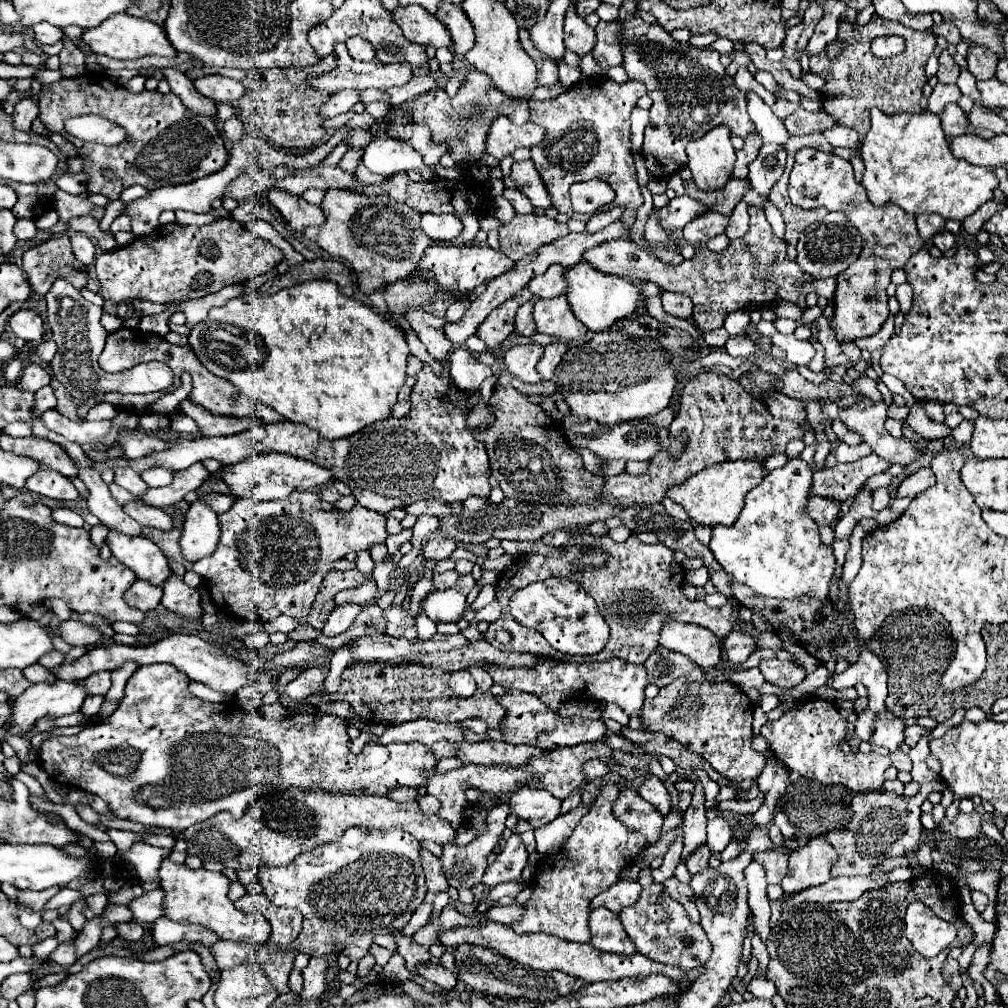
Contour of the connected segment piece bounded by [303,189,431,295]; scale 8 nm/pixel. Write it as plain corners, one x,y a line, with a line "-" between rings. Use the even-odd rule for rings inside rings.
327,189
321,209
325,213
325,223
303,229
303,235
329,255
351,263
359,287
367,295
375,289
385,289
385,285
397,279
407,279
431,245
431,239
423,235
419,227
421,215
387,195
367,197
347,189

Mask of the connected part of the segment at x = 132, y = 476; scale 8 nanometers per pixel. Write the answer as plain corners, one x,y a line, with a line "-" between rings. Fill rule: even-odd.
125,465
125,467
115,467
115,483
127,491
131,491
133,495
141,495
147,485
143,483
143,479
133,471
131,465

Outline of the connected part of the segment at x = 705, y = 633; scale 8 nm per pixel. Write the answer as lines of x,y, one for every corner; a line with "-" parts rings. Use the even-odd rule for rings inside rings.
671,617
663,621
659,645
689,657
703,669
717,665
723,657
721,641
709,629
691,623
681,623

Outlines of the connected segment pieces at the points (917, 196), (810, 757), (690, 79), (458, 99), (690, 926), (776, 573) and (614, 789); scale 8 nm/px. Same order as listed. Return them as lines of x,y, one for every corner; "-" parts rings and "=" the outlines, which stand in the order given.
871,109
871,129
861,141
859,153
865,163
861,185
865,187
869,201
875,207
893,203
901,207
905,213
911,213
913,217
921,213
939,213
943,219
963,221
967,215
977,211
985,201
993,199
993,189
999,185
999,179
991,169
969,165
951,155
947,137
941,129
941,119
937,115
931,115
929,111
923,111
919,115
909,113
887,115
879,109
=
817,697
805,699
805,703
793,711
787,711
777,721
763,725
761,735
767,739
775,757
789,769
797,771
801,777
817,779
823,785
841,783
851,791
875,791
881,789
885,769
891,767
891,759
875,753
843,753
841,739
845,737
847,721
839,715
835,703
=
629,17
623,23
621,49
623,67
631,81
647,85
651,97
651,121
645,127
643,157
653,177
669,177
685,167
681,163
681,139
699,139
715,125
727,125
733,135
747,139
755,125
747,115
747,95
733,83
733,75
725,73
719,53
711,47
693,47
687,41
677,41
673,35
659,27
659,23
645,23
641,17
=
471,71
467,75
465,85
457,91
457,95
451,101
447,99
445,91
441,87
437,87
437,89
431,89
429,93
417,97
415,101
403,103
401,107
411,109
413,123
427,123
433,131
435,141
451,139
451,153
453,153
455,161
459,161
459,163
461,161
477,161
481,157
481,153
485,151
483,139
485,139
487,127
491,125
491,119
495,119
495,115
505,115
517,125
523,125
529,121
527,99
513,99
513,97
509,99
509,95
499,91
491,83
491,77
481,71
=
653,883
651,887
643,889
639,895
639,901
635,905
625,907
619,913
619,919
637,947
637,951
653,961
667,963
667,965
677,965
685,971
691,971
699,965
703,965
709,955
711,955
711,943
699,923
693,923
683,909
681,903
671,899
665,891
663,885
=
801,457
789,459
785,467
771,471
761,485
747,493
745,507
731,527
713,527
709,549
735,581
765,597
795,599
807,593
827,599
835,557
831,547
821,543
817,523
807,513
811,479
813,471
=
607,783
561,851
539,859
533,879
533,893
523,905
523,917
511,925
515,933
547,933
565,941
589,943
591,933
587,919
591,899
611,887
619,879
621,871
631,867
637,855
647,847
643,835
627,829
623,823
619,823
619,819
615,819
613,803
617,799
619,787
615,783

